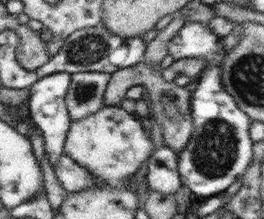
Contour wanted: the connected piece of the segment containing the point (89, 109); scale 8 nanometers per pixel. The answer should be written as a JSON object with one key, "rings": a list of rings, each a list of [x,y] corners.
{"rings":[[[104,72],[72,74],[66,92],[66,109],[72,122],[92,116],[107,106],[104,102],[104,91],[110,77],[111,73]]]}

